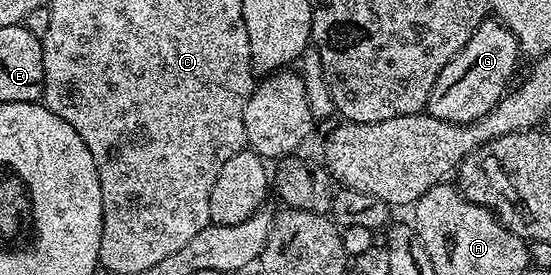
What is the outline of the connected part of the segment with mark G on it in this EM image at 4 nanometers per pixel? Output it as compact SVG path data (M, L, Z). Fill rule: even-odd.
M496 18L480 23L467 45L445 66L429 94L428 114L448 123L474 123L479 121L507 94L509 78L517 71L519 48L517 39L508 27Z

